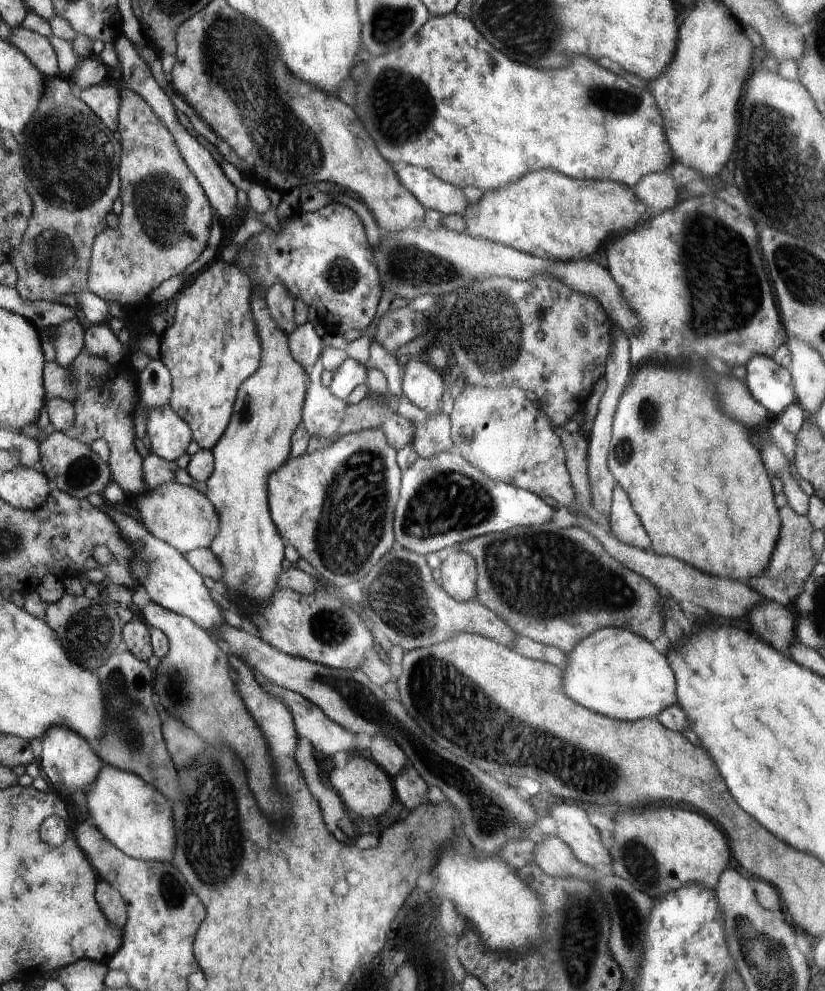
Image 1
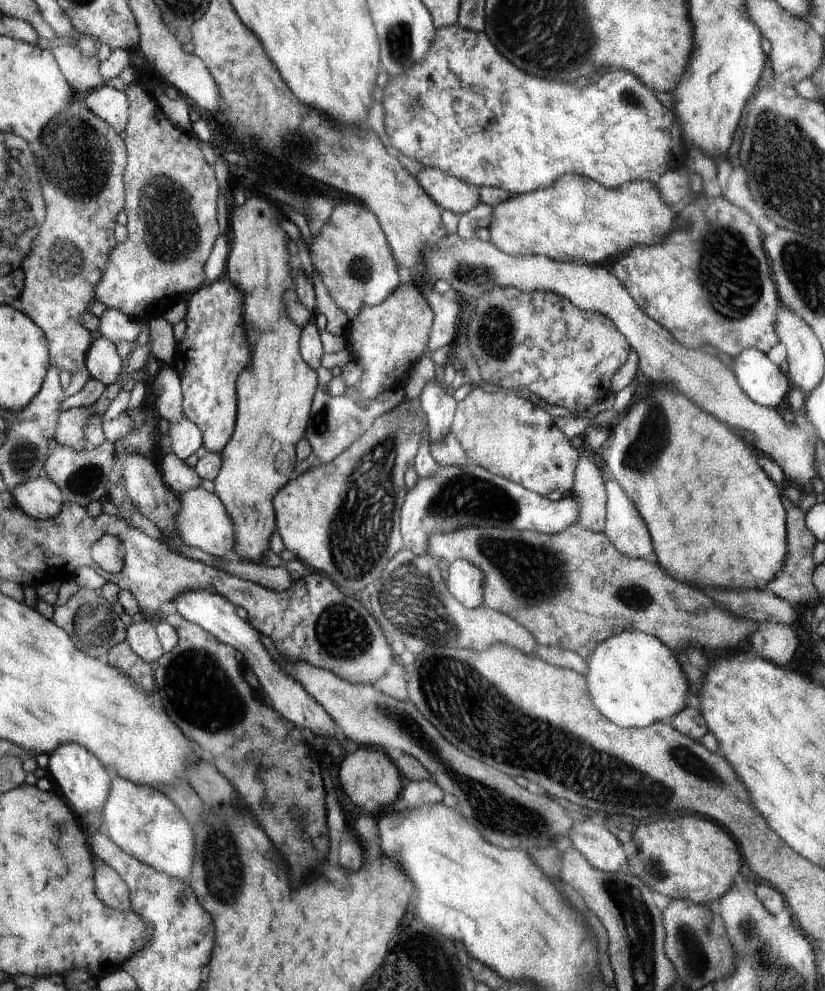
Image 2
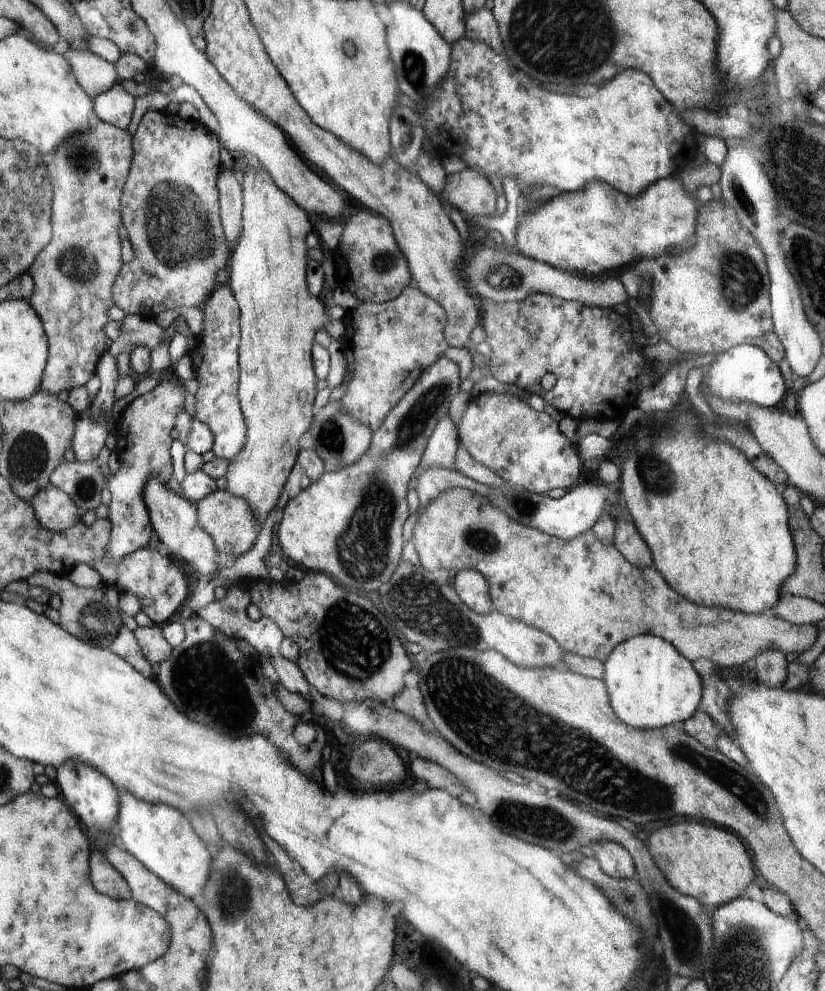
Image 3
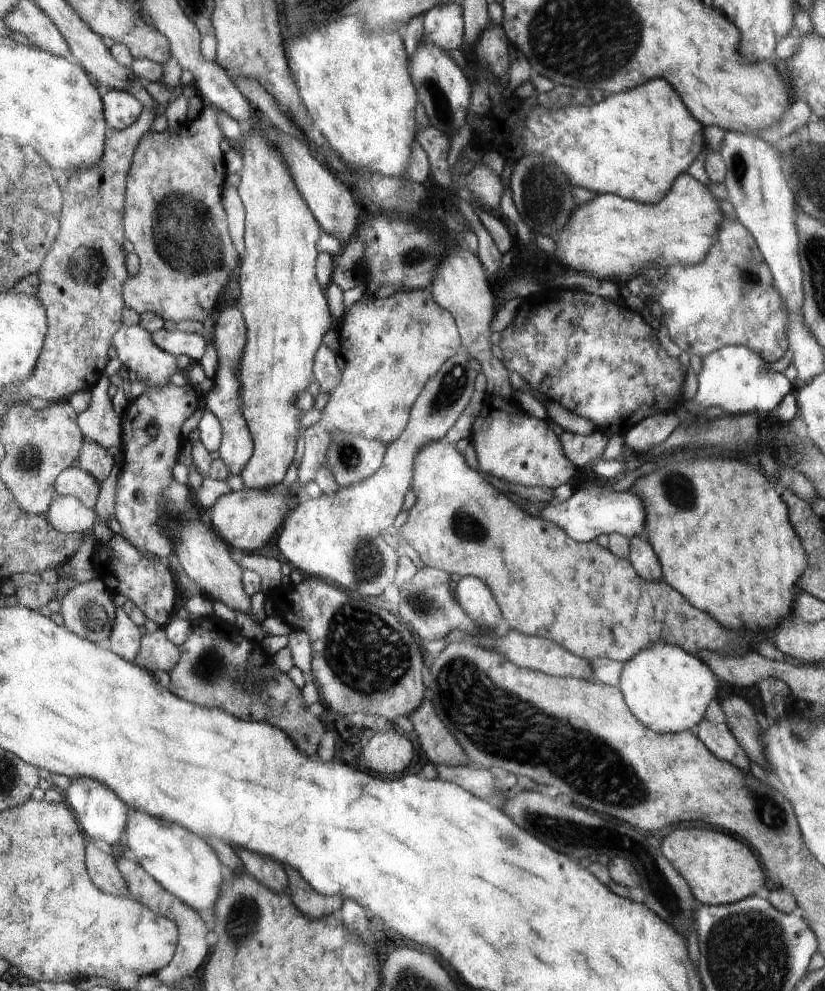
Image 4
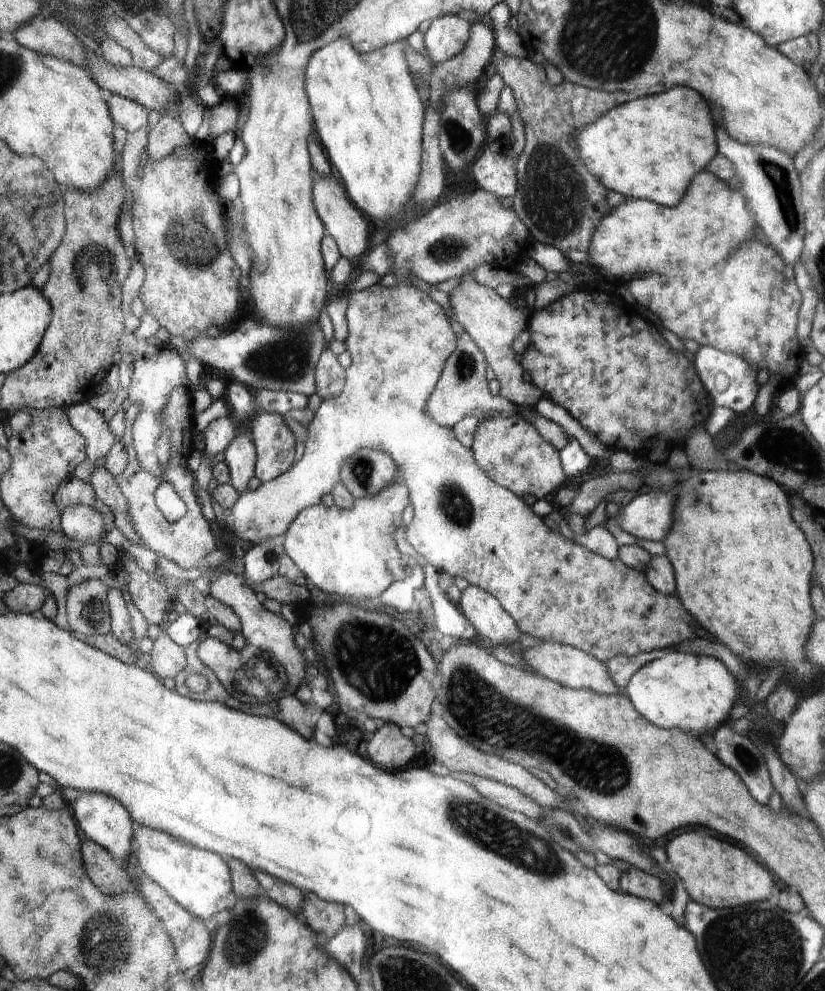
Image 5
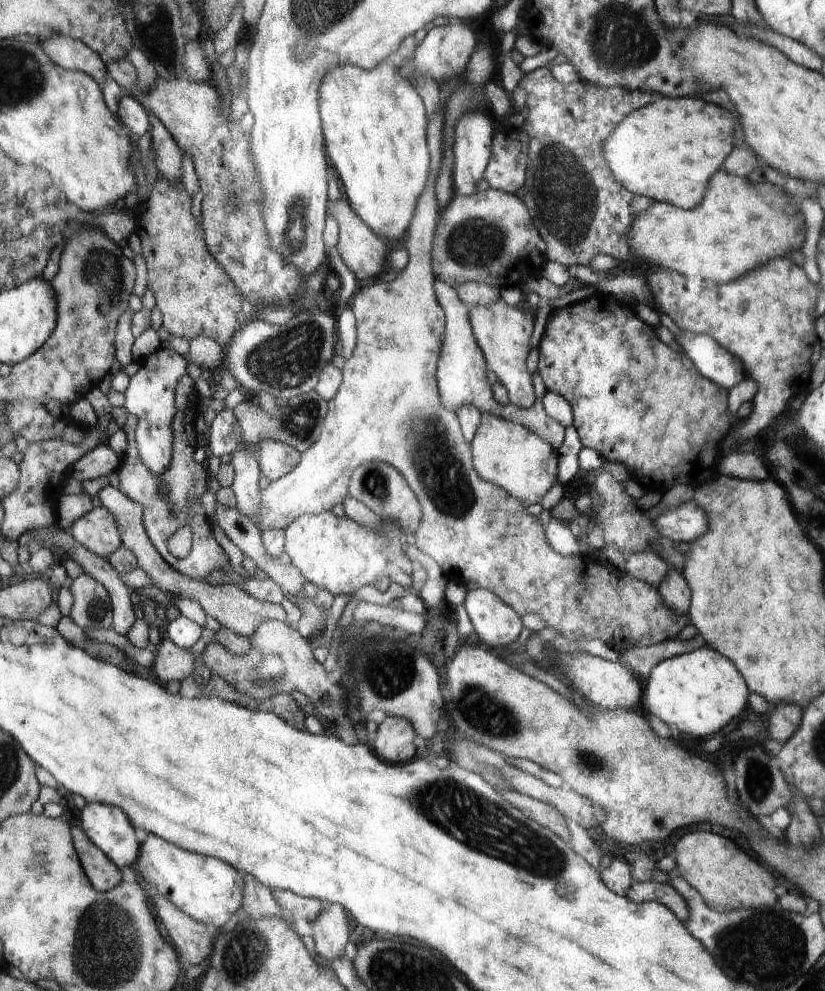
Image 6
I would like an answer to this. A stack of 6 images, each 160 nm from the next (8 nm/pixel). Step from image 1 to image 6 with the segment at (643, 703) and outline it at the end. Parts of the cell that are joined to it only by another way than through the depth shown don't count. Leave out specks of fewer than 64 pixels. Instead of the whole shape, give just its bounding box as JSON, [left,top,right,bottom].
[642,645,750,738]

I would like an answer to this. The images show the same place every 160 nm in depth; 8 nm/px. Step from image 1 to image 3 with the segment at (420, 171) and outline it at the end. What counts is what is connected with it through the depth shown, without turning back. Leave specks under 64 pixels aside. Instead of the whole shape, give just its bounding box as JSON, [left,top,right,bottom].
[439,168,497,216]

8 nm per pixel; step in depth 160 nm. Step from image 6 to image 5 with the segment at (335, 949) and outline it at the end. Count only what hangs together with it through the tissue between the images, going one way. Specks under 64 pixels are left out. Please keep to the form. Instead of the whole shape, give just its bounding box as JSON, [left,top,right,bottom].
[300,893,345,938]

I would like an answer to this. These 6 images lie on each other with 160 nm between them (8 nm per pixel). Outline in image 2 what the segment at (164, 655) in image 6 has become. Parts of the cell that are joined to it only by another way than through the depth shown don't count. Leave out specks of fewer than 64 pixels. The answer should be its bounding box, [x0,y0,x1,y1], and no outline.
[128,621,164,662]

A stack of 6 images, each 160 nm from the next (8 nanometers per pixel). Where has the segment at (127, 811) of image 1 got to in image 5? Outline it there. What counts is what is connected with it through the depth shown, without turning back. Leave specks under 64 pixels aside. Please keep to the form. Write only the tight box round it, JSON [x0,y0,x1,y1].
[134,825,233,920]

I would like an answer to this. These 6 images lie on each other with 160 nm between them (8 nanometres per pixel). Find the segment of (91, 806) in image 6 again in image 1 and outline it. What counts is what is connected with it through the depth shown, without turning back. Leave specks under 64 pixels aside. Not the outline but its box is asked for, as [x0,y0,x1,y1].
[37,727,102,794]

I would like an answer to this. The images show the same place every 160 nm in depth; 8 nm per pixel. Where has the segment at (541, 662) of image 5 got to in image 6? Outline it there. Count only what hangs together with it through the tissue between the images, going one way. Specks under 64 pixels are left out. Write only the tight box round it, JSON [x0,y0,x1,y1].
[555,651,644,709]

